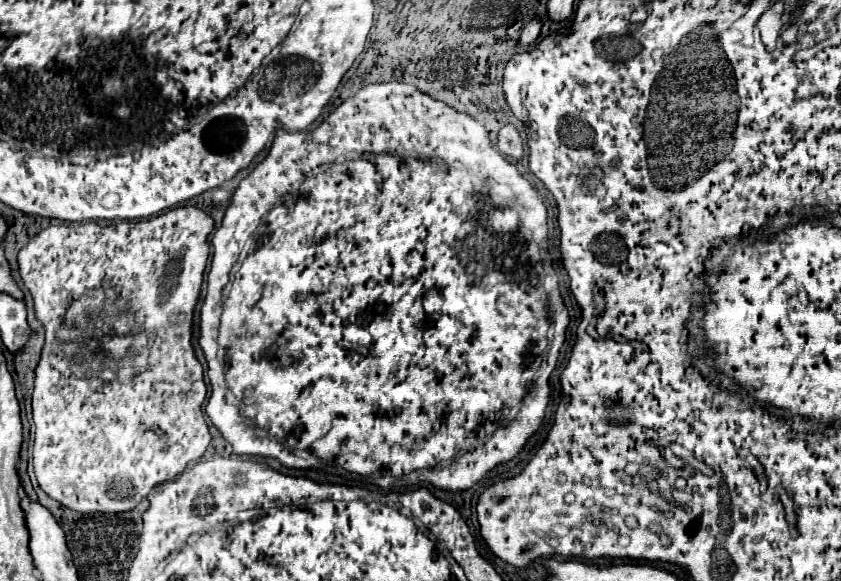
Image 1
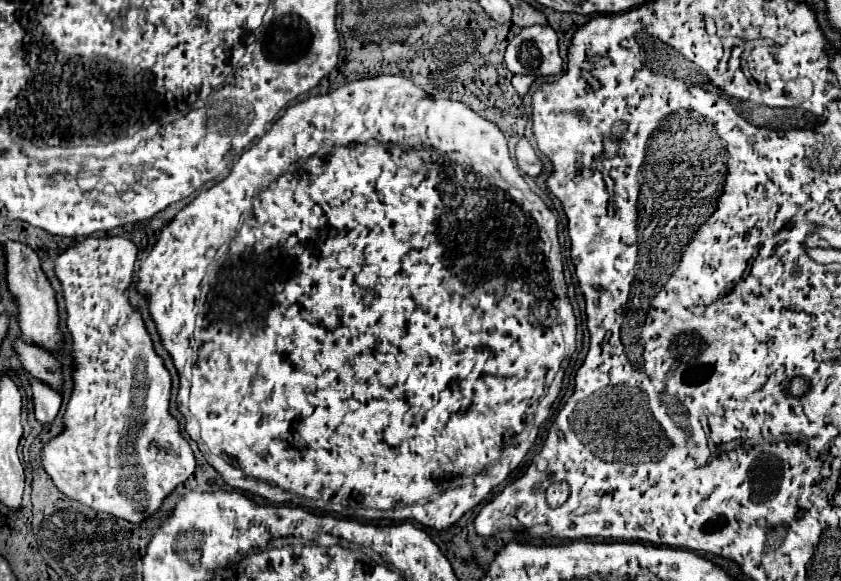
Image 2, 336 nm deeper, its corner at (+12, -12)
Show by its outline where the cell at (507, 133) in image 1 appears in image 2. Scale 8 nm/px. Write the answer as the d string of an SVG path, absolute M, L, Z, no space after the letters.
M522 138L522 140L518 142L518 146L516 146L516 162L518 162L520 170L522 170L524 174L532 176L532 178L536 178L536 176L542 172L542 168L544 168L544 164L540 162L540 158L536 156L534 148L528 144L526 138Z

